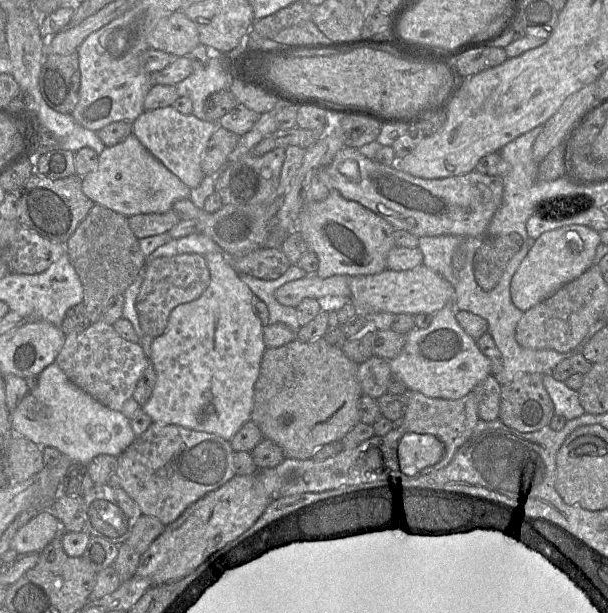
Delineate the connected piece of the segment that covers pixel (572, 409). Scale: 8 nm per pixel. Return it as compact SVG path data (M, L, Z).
M549 373L543 376L543 384L554 403L555 415L571 420L585 413L578 391L570 389L565 382L555 379Z

